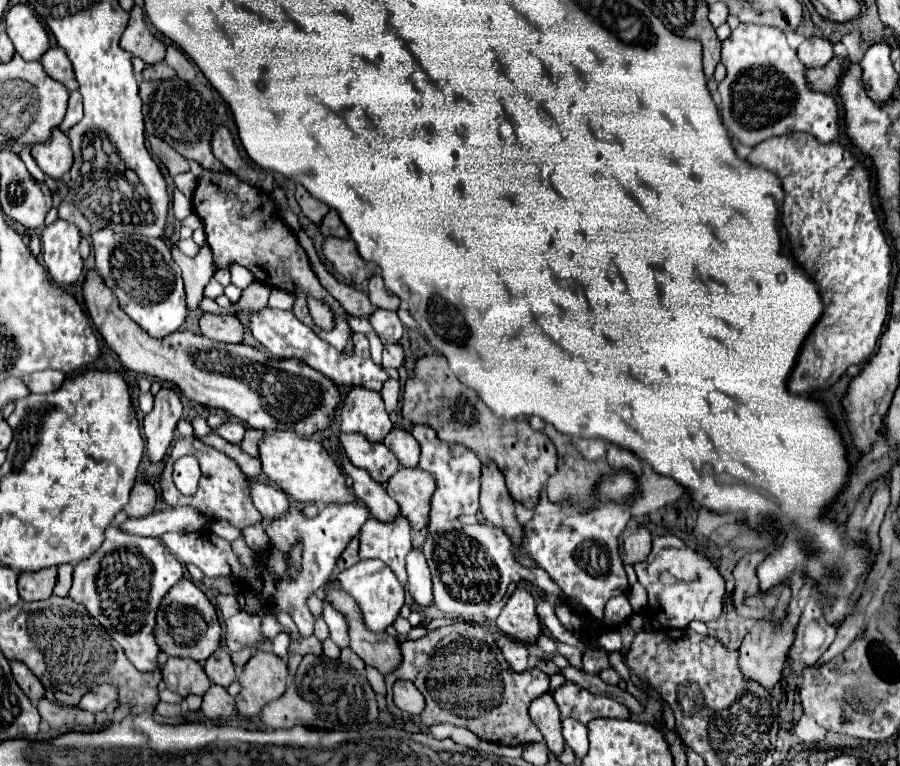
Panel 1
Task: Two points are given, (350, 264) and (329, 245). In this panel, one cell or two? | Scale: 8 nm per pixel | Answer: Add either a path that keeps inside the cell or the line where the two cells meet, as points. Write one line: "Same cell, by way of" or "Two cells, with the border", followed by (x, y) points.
Same cell, by way of (342, 251)

